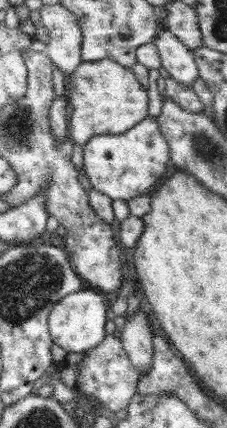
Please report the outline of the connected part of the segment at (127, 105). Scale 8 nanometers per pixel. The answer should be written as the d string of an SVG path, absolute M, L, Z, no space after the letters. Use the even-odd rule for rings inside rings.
M84 61L75 73L70 75L69 89L69 137L81 147L96 135L119 135L130 130L147 116L146 90L135 79L130 69L114 61Z

